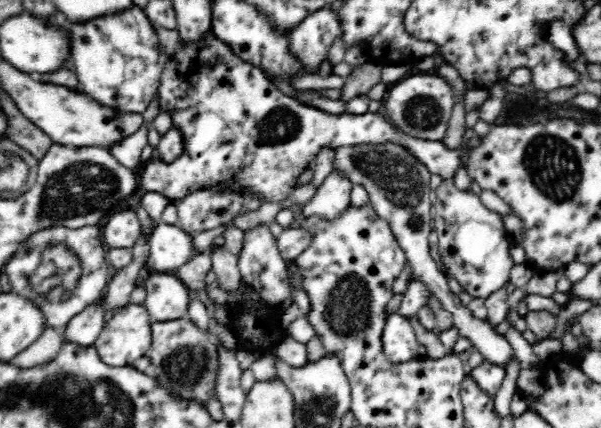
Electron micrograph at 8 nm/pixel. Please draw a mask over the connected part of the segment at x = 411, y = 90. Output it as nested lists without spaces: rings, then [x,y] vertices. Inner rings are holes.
[[[417,71],[416,74],[409,73],[391,88],[389,98],[385,102],[385,112],[395,128],[411,137],[431,142],[441,141],[449,128],[455,106],[454,96],[453,87],[443,78]]]

